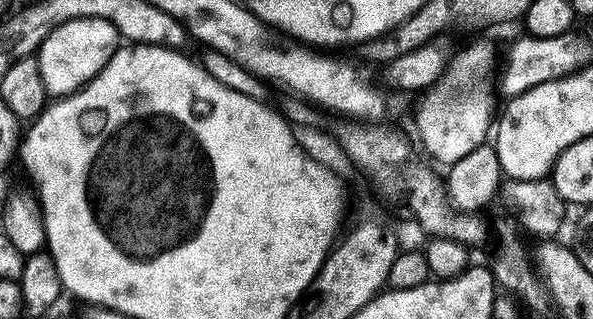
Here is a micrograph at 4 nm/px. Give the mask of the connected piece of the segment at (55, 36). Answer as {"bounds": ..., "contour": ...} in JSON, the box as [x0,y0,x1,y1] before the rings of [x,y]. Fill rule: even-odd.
{"bounds":[36,18,119,98],"contour":[[[80,18],[56,26],[36,53],[47,93],[61,98],[77,92],[110,61],[119,44],[117,30],[100,18]]]}

